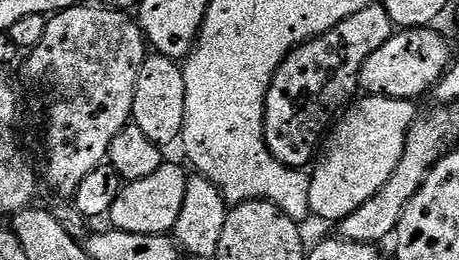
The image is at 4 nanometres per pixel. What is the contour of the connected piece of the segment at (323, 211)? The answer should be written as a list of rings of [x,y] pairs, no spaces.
[[[366,95],[351,103],[342,112],[325,136],[320,154],[312,167],[310,213],[315,220],[327,219],[331,225],[337,224],[344,217],[348,217],[348,213],[356,213],[356,209],[360,209],[360,205],[364,205],[368,197],[376,197],[376,193],[380,193],[384,181],[392,177],[396,165],[400,165],[400,157],[404,157],[404,145],[410,126],[420,115],[420,111],[414,107],[417,106],[409,99],[393,99],[387,95]]]

